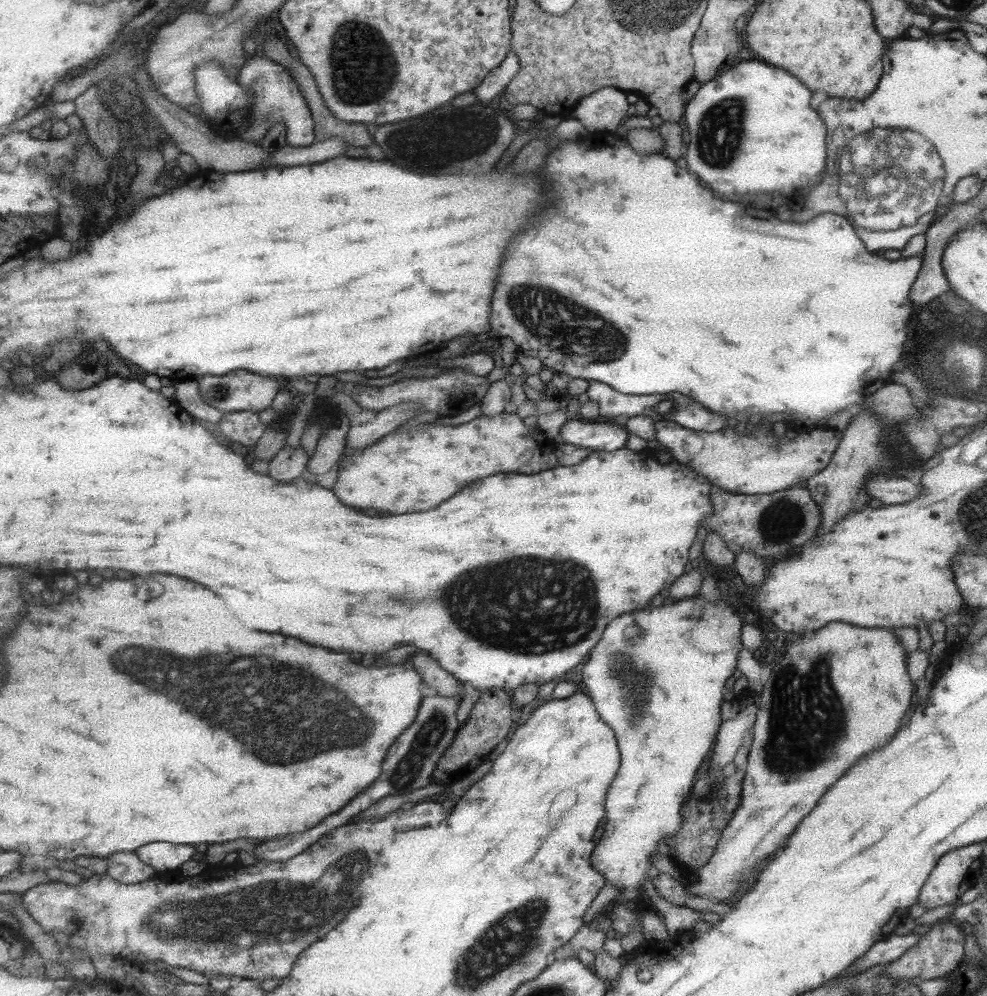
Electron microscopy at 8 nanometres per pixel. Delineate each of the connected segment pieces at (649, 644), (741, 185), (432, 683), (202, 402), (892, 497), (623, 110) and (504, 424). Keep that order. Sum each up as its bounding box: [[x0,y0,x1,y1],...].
[[580,593,740,904],[684,62,827,200],[409,654,461,697],[175,380,225,424],[864,473,920,506],[569,86,632,132],[333,413,557,514]]

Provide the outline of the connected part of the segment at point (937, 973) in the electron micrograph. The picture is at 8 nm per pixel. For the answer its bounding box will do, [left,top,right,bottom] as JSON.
[884,923,965,980]

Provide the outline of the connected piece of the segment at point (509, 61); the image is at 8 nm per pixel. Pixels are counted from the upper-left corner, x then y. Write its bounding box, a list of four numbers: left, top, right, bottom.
[473,52,519,103]

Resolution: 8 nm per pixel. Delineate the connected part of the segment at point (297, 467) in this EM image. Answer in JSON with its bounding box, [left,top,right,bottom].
[268,446,309,482]

